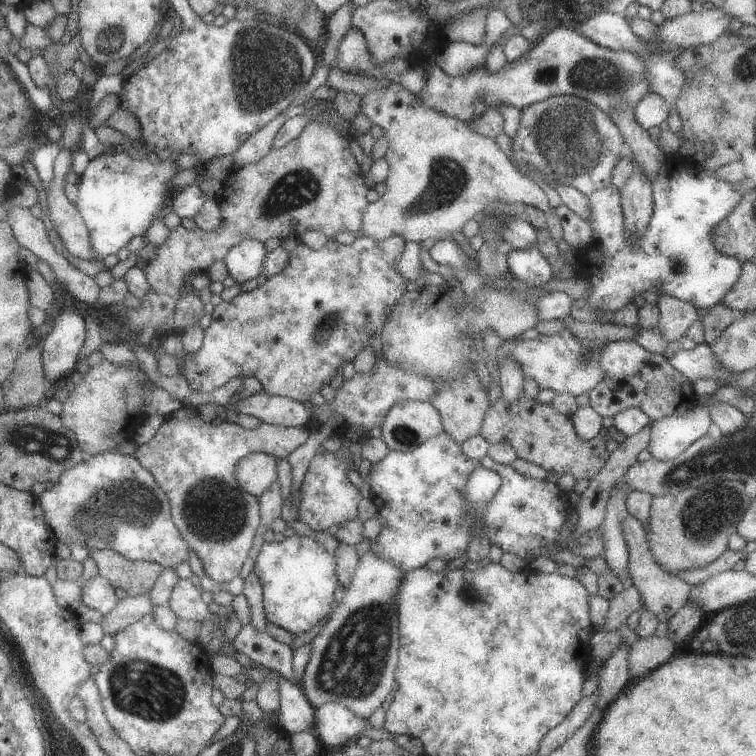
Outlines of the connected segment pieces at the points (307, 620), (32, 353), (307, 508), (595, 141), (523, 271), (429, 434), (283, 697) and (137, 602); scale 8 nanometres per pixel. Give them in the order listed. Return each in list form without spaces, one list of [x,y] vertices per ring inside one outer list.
[[[298,534],[282,542],[264,543],[255,568],[264,590],[264,614],[271,624],[296,636],[323,622],[334,608],[334,591],[338,586],[335,559],[314,539]]]
[[[24,348],[17,357],[11,375],[1,386],[5,393],[5,409],[39,407],[43,399],[49,398],[54,384],[46,379],[40,348]]]
[[[320,448],[304,476],[304,482],[300,488],[299,520],[306,523],[313,531],[324,531],[333,524],[346,523],[357,518],[361,493],[347,477],[348,471],[353,468],[349,466],[353,465],[353,460],[347,460],[345,463],[341,457],[340,451],[332,454]]]
[[[555,95],[522,110],[516,136],[511,138],[514,166],[524,176],[531,176],[530,172],[535,170],[558,183],[576,188],[585,196],[611,186],[612,171],[625,155],[625,146],[625,141],[608,113],[588,100],[571,95]]]
[[[538,243],[524,249],[511,248],[507,252],[508,270],[528,285],[540,285],[552,280],[553,263],[539,250]]]
[[[428,401],[395,405],[383,419],[381,439],[390,451],[410,453],[425,441],[443,434],[438,410]]]
[[[279,676],[278,726],[292,736],[298,730],[314,733],[315,710],[302,690]]]
[[[148,593],[133,597],[126,596],[119,599],[118,604],[108,614],[102,616],[103,621],[100,622],[100,626],[102,626],[104,634],[113,636],[122,628],[138,622],[138,618],[142,618],[154,610],[154,604]]]

